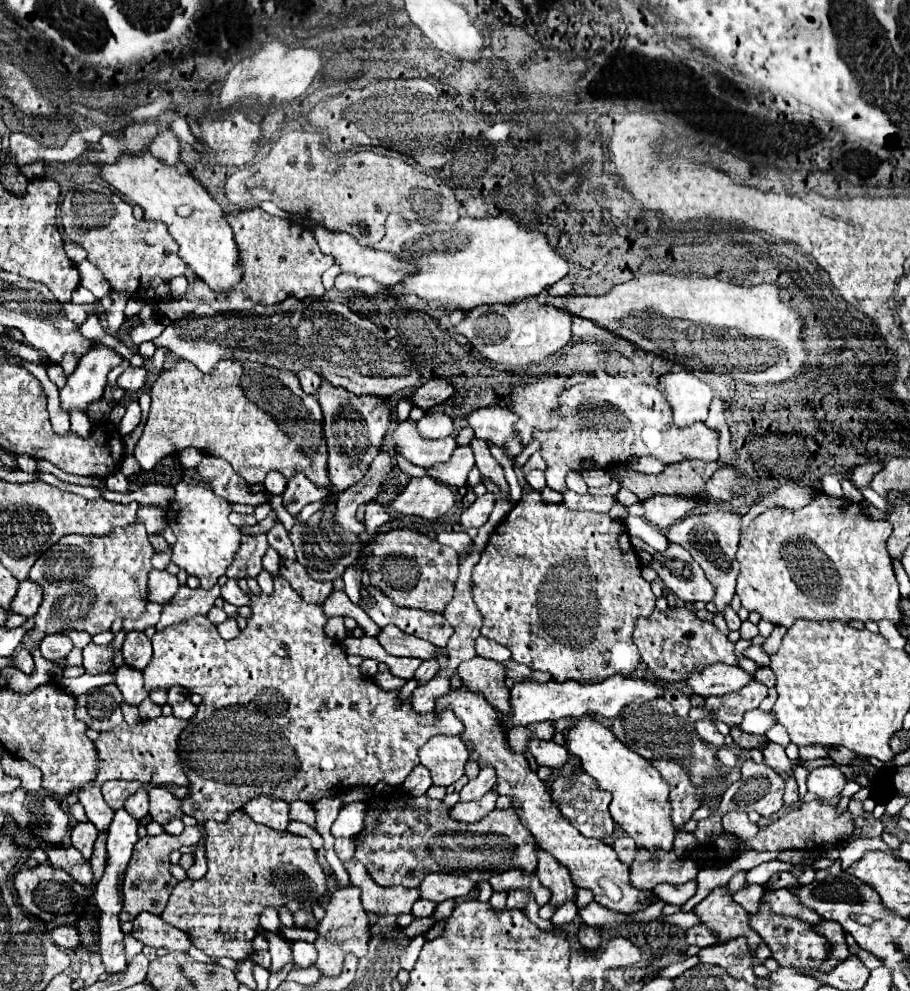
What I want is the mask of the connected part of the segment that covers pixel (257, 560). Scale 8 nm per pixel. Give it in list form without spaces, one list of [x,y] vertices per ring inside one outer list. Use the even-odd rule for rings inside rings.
[[[257,534],[241,536],[241,546],[235,554],[233,564],[227,568],[227,576],[237,580],[237,578],[255,578],[261,572],[261,558],[265,556],[269,544],[267,544],[267,534]]]

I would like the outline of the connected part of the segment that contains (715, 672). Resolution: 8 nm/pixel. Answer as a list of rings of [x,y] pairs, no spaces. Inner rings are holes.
[[[713,664],[699,672],[697,676],[689,676],[687,684],[691,690],[699,696],[711,696],[711,694],[725,694],[725,692],[735,692],[741,690],[745,684],[753,680],[751,674],[747,674],[739,666],[729,666],[729,664]]]

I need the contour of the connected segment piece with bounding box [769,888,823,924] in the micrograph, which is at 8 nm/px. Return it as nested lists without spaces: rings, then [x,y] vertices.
[[[785,888],[769,892],[769,906],[773,908],[773,912],[777,912],[781,916],[801,916],[801,920],[805,920],[809,924],[823,922],[823,918],[815,910],[803,906],[801,900],[791,890],[785,890]]]

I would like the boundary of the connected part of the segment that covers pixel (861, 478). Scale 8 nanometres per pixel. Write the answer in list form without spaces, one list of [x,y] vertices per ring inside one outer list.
[[[869,462],[869,464],[863,464],[863,466],[857,466],[857,468],[853,468],[853,484],[859,488],[859,486],[867,486],[867,484],[871,484],[871,480],[873,480],[873,476],[879,472],[883,468],[883,464],[879,464],[879,462]]]

